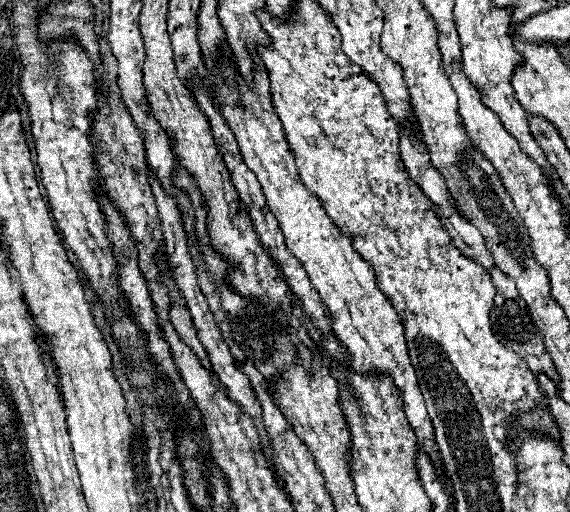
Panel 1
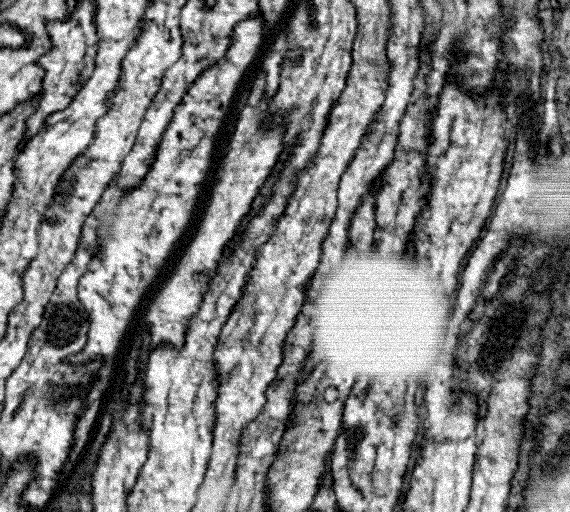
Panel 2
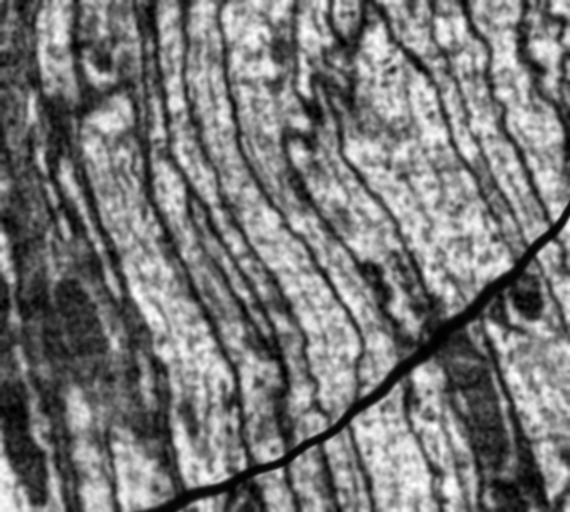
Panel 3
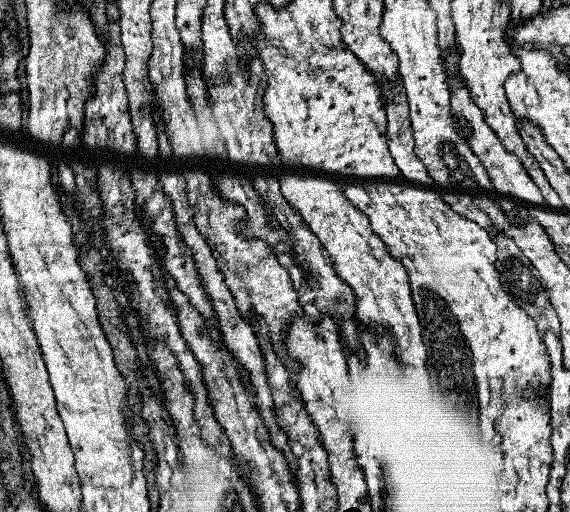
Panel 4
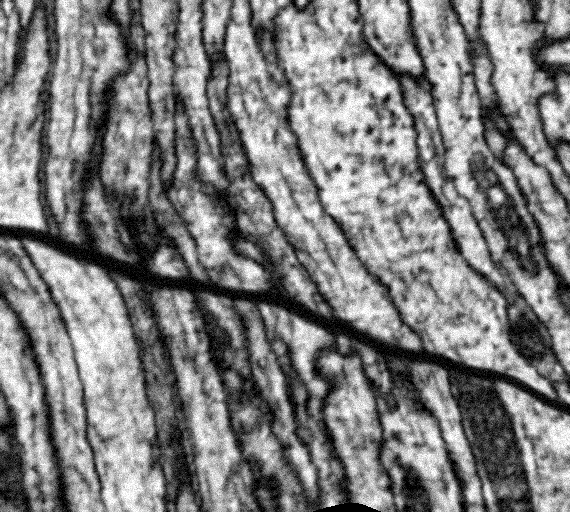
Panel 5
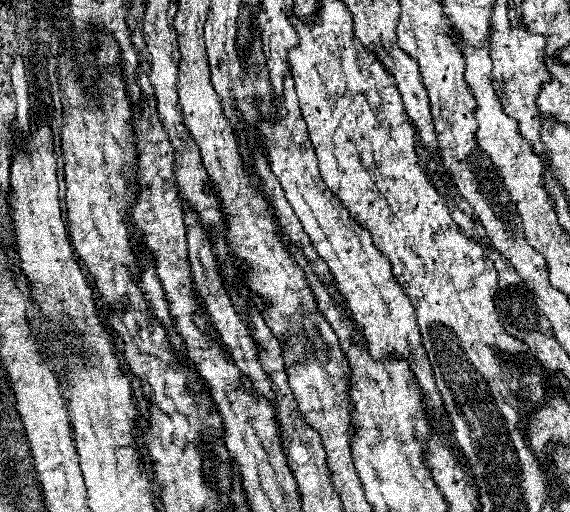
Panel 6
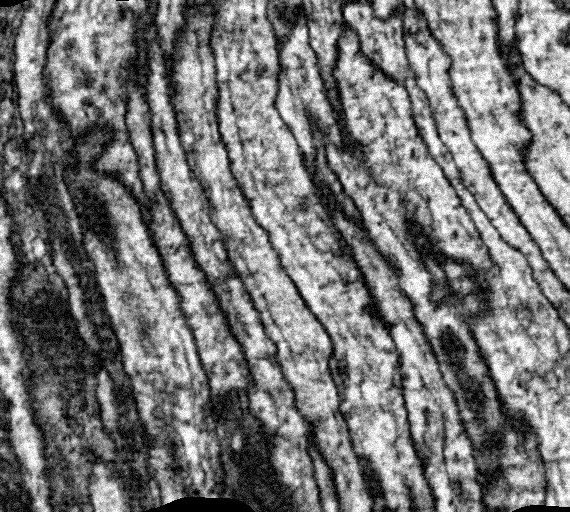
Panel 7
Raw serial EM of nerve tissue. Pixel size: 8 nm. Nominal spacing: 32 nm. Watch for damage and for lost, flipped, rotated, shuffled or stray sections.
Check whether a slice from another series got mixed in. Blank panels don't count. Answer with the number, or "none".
none

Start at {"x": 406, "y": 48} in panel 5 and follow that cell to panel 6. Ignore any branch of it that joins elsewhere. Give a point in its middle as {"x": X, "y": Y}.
{"x": 375, "y": 8}

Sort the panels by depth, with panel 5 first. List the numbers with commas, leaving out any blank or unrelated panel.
5, 4, 1, 6, 2, 3, 7

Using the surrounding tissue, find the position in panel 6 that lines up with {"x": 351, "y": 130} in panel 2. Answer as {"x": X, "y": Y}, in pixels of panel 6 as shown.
{"x": 214, "y": 159}

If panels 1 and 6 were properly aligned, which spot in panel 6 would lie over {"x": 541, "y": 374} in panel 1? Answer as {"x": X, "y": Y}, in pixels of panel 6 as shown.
{"x": 556, "y": 367}

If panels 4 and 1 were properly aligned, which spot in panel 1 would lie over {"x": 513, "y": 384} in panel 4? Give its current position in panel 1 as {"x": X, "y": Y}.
{"x": 517, "y": 413}

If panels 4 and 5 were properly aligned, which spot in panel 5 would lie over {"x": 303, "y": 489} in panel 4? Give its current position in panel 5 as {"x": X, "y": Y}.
{"x": 320, "y": 501}

